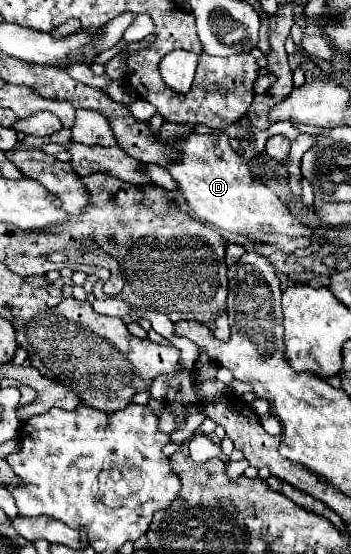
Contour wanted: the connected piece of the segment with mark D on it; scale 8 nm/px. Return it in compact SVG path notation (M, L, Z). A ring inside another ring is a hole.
M190 134L186 140L170 144L182 150L184 162L168 170L184 190L192 216L200 222L210 222L236 236L248 236L258 230L286 236L312 236L312 230L290 212L286 194L282 194L286 184L274 186L270 180L258 180L250 170L250 162L230 148L226 134Z

